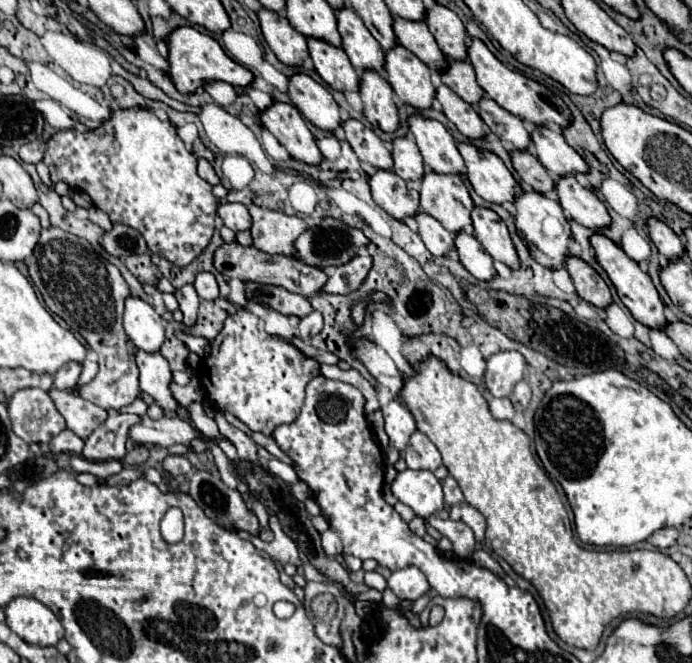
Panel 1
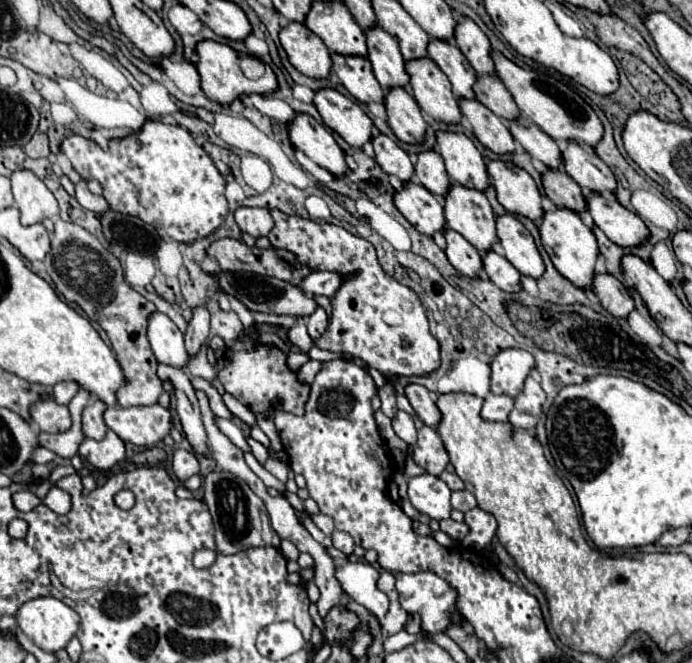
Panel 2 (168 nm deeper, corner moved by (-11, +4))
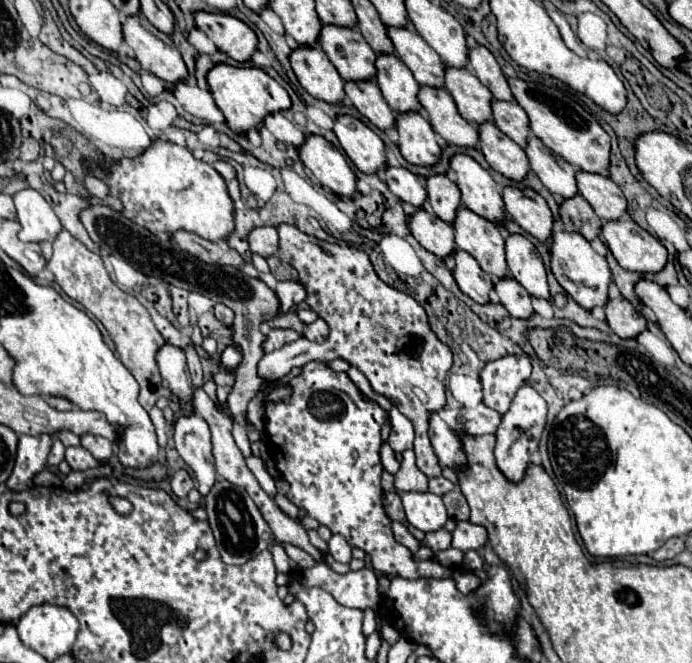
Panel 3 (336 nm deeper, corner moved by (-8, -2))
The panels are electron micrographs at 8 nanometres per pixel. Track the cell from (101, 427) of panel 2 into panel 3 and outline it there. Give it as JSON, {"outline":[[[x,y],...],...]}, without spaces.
{"outline":[[[82,436],[82,446],[100,462],[108,462],[112,452],[114,452],[114,444],[106,438],[100,438],[100,436]]]}

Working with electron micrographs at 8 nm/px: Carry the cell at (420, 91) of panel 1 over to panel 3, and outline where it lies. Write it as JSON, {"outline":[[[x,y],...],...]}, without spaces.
{"outline":[[[420,88],[418,94],[432,128],[448,142],[460,148],[476,148],[478,146],[478,128],[468,124],[452,100],[450,92],[444,88]]]}

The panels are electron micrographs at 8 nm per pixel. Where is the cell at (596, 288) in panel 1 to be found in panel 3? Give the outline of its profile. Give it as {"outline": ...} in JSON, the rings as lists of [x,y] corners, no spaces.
{"outline":[[[610,300],[606,318],[614,334],[620,338],[636,338],[646,330],[646,318],[628,300]]]}

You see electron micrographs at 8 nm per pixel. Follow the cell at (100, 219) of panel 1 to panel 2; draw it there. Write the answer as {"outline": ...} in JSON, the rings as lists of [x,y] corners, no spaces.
{"outline":[[[81,180],[79,184],[75,184],[75,198],[77,198],[77,202],[79,202],[83,208],[87,208],[87,210],[91,210],[91,212],[95,212],[95,214],[105,214],[105,212],[109,210],[107,200],[105,200],[103,196],[91,194],[85,180]]]}

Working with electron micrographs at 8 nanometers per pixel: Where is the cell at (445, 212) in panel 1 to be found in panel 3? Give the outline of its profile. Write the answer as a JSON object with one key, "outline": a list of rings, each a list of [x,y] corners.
{"outline":[[[460,208],[454,222],[456,246],[476,258],[480,268],[496,278],[508,276],[504,236],[492,222]]]}

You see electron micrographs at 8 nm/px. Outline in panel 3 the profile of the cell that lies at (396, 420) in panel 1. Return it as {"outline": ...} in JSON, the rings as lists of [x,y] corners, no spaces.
{"outline":[[[398,408],[390,410],[390,422],[392,422],[392,432],[388,438],[388,444],[394,452],[404,452],[410,450],[414,444],[414,426],[412,422],[400,414]]]}

